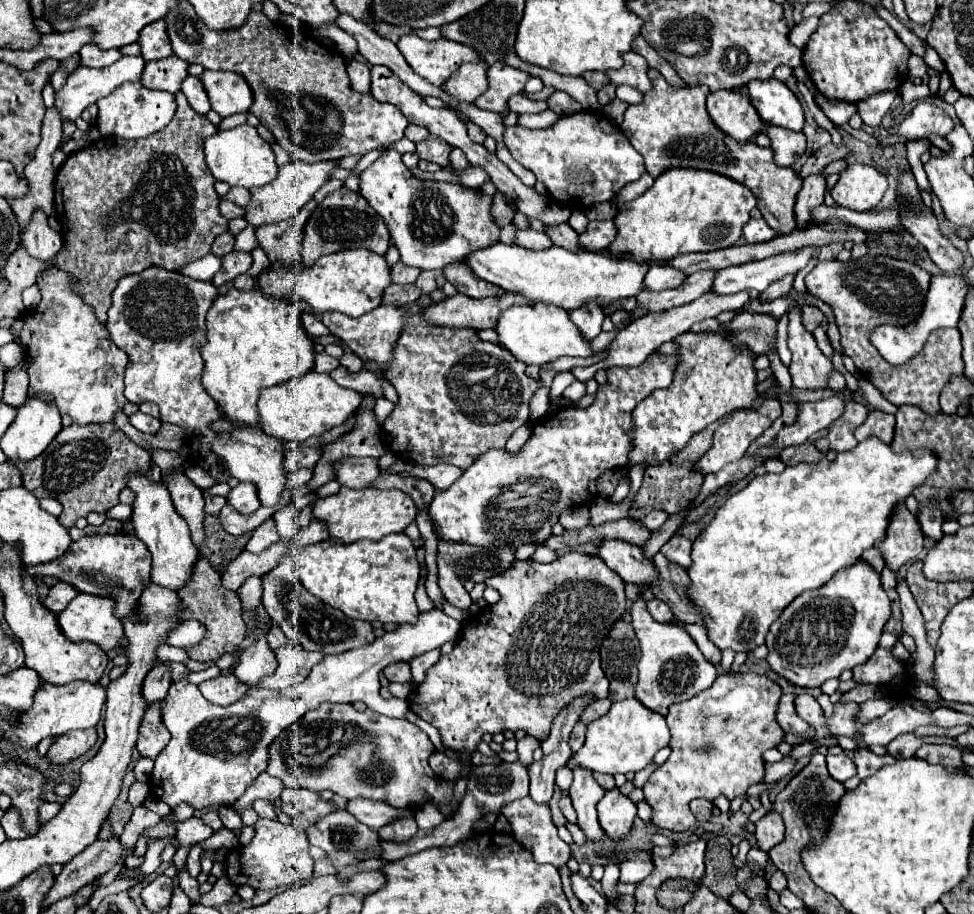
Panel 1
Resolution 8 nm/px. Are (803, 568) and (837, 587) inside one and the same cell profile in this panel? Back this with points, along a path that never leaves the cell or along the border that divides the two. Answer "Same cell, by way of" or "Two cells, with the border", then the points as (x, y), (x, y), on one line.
Two cells, with the border (789, 606), (798, 596), (803, 595), (804, 592), (823, 588), (832, 579), (832, 576), (836, 575), (836, 572), (856, 565), (861, 559)

